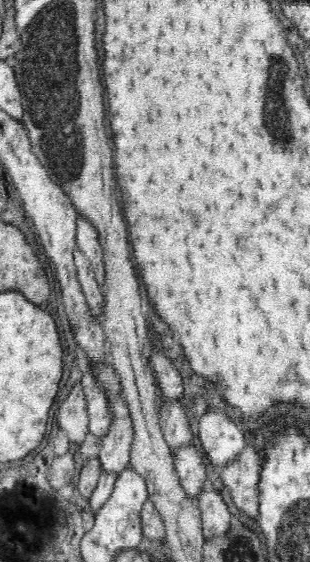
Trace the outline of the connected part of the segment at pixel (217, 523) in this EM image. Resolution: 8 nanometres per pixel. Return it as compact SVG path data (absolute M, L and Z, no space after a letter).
M209 479L204 482L202 492L196 496L200 509L204 538L226 534L230 530L232 512L222 500L221 494L213 488Z

